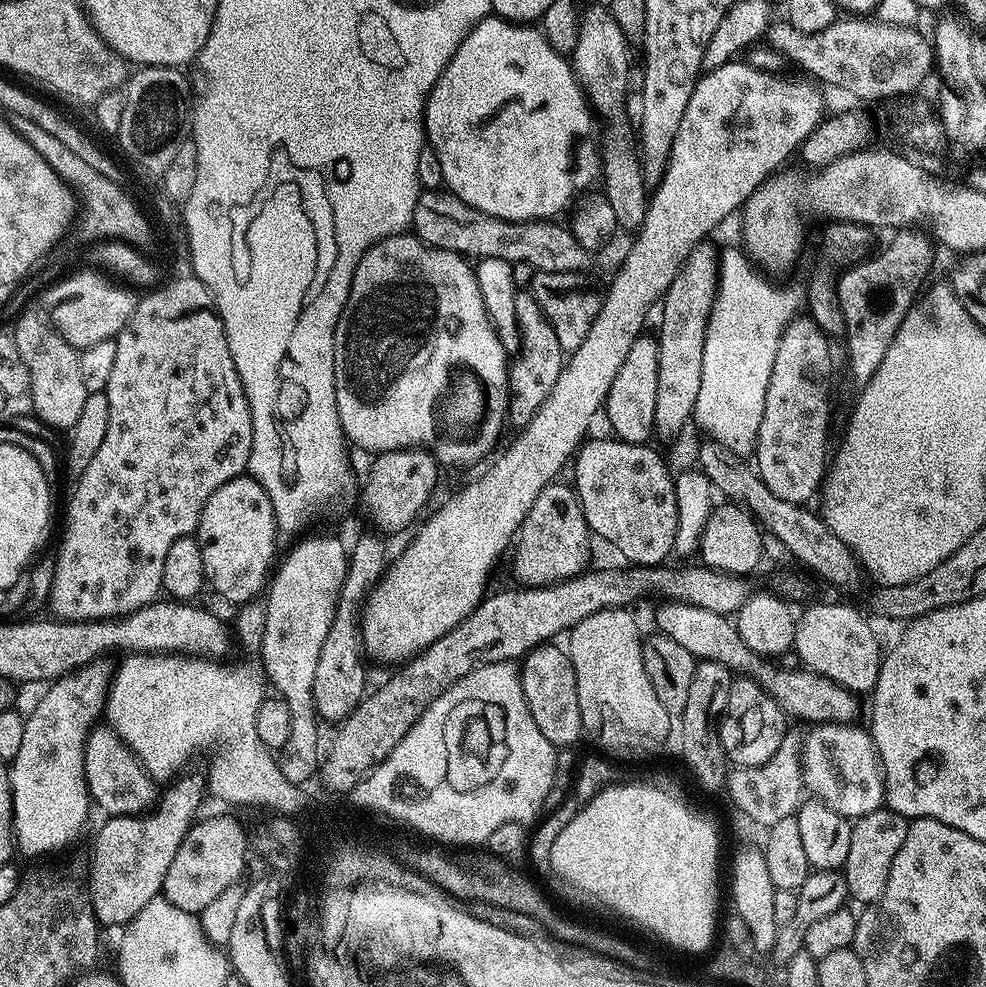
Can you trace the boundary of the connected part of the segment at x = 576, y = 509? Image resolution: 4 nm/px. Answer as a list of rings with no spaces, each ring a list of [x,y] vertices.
[[[560,483],[547,484],[538,494],[538,498],[534,498],[534,506],[530,506],[514,537],[512,572],[520,583],[517,585],[525,589],[546,588],[571,580],[589,567],[588,559],[592,556],[592,548],[588,545],[590,533],[580,498],[575,487],[568,485],[567,488]]]

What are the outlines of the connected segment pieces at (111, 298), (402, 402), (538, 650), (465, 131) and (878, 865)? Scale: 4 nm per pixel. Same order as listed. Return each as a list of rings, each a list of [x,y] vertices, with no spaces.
[[[80,272],[77,276],[66,279],[57,279],[42,292],[45,306],[56,311],[55,327],[59,335],[77,350],[95,346],[98,342],[115,340],[116,335],[124,329],[126,322],[134,314],[138,303],[138,296],[135,296],[137,293],[125,287],[122,289],[114,284],[107,284],[90,272]]]
[[[415,234],[388,236],[380,240],[358,262],[352,279],[352,289],[346,306],[338,318],[334,342],[334,378],[336,379],[336,405],[338,418],[345,437],[353,445],[365,448],[371,454],[381,452],[402,452],[405,450],[423,450],[429,453],[437,465],[448,468],[468,468],[476,464],[500,440],[500,431],[509,419],[510,401],[510,361],[504,353],[501,333],[488,316],[488,310],[482,300],[482,290],[478,288],[476,269],[459,252],[442,248],[432,248]]]
[[[545,642],[529,651],[523,657],[522,667],[520,668],[520,680],[522,688],[528,699],[530,714],[534,722],[538,722],[538,730],[546,734],[548,741],[558,750],[564,750],[571,744],[576,744],[585,735],[582,726],[582,710],[578,710],[578,682],[574,678],[574,666],[570,662],[567,651],[563,647],[555,648],[555,643]]]
[[[490,14],[476,24],[474,30],[462,42],[462,46],[458,46],[454,58],[438,78],[432,93],[428,95],[424,107],[424,135],[427,143],[438,154],[438,162],[442,162],[443,187],[462,202],[503,220],[556,218],[559,217],[556,215],[559,214],[570,190],[572,151],[575,150],[576,143],[588,132],[588,116],[590,117],[587,101],[584,100],[580,84],[572,72],[571,63],[551,48],[543,31],[536,26],[514,25],[511,21],[501,20],[499,16]]]
[[[887,806],[867,812],[865,816],[855,817],[850,834],[850,850],[846,853],[846,862],[842,875],[848,887],[849,897],[854,901],[875,902],[886,890],[886,878],[890,878],[890,866],[894,866],[894,854],[902,850],[902,841],[906,838],[909,821],[899,816]]]

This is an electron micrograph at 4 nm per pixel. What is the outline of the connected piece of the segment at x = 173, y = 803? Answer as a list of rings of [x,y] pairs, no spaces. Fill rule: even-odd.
[[[172,788],[163,793],[160,804],[163,808],[155,811],[156,818],[138,815],[113,816],[104,820],[106,822],[97,830],[96,841],[92,844],[88,872],[86,868],[86,887],[97,925],[127,926],[149,902],[163,893],[166,870],[170,870],[170,862],[174,862],[182,838],[186,838],[192,827],[199,804],[198,793]]]

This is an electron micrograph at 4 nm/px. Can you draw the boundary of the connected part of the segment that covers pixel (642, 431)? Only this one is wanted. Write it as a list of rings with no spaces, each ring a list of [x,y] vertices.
[[[642,334],[634,338],[634,346],[630,346],[626,358],[622,362],[622,367],[618,369],[618,375],[608,391],[606,401],[606,413],[608,420],[612,423],[612,428],[619,439],[625,440],[628,444],[643,444],[649,439],[648,435],[653,435],[656,422],[656,403],[658,402],[658,348],[659,343],[655,335]]]

